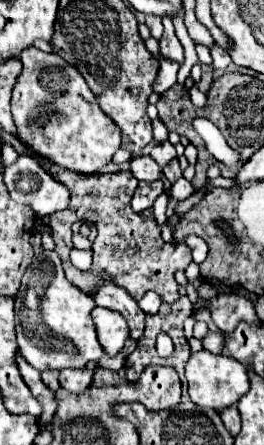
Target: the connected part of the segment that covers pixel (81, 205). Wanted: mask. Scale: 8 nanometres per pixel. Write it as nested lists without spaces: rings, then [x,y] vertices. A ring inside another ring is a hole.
[[[42,163],[42,167],[54,175],[58,181],[62,181],[72,195],[72,201],[68,209],[58,211],[50,215],[48,223],[52,227],[52,237],[56,243],[56,253],[62,259],[66,277],[70,283],[80,287],[82,291],[90,293],[94,291],[98,279],[114,279],[118,285],[130,291],[134,297],[142,297],[146,291],[156,291],[164,303],[176,301],[178,295],[178,283],[174,279],[174,273],[178,269],[186,269],[192,261],[190,249],[184,243],[166,243],[160,237],[160,229],[156,225],[156,219],[152,211],[146,213],[134,213],[130,207],[130,199],[134,189],[138,187],[138,179],[130,171],[116,171],[116,173],[102,173],[102,175],[78,175],[70,173],[66,169],[58,169],[50,163]],[[80,219],[90,219],[98,225],[98,235],[94,241],[94,265],[90,271],[80,271],[70,261],[72,251],[72,223]]]

